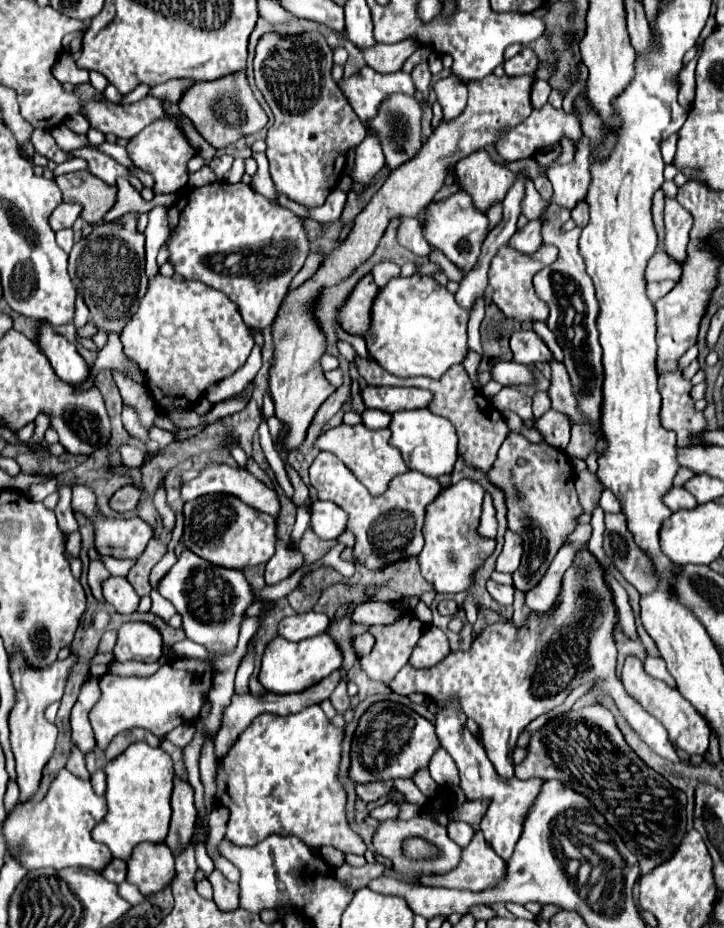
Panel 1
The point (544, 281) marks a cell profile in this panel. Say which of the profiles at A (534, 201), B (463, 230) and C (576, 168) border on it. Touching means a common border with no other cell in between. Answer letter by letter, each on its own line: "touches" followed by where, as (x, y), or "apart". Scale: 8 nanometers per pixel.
A: touches (543, 211)
B: apart
C: touches (560, 206)

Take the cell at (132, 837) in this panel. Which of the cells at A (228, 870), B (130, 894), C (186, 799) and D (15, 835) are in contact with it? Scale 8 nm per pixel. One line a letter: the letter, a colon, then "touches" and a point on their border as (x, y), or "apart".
A: apart
B: apart
C: touches (171, 808)
D: touches (99, 823)

